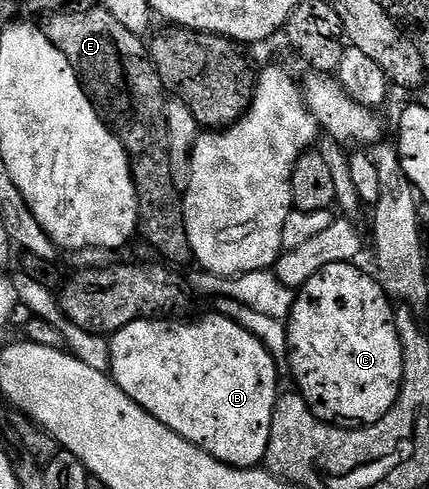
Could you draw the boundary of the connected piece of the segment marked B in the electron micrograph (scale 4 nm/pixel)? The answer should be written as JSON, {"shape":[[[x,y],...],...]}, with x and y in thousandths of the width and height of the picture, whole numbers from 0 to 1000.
{"shape":[[[503,638],[483,640],[483,648],[471,648],[464,656],[333,652],[298,661],[298,669],[289,669],[277,681],[263,683],[254,691],[256,753],[252,761],[266,773],[268,783],[289,800],[289,808],[305,812],[326,832],[336,832],[336,840],[345,840],[345,849],[373,857],[373,865],[382,865],[382,873],[410,881],[410,890],[420,890],[459,918],[473,918],[478,926],[494,930],[506,943],[517,943],[524,951],[548,951],[552,959],[590,959],[608,953],[620,939],[639,834],[653,810],[653,793],[648,796],[653,765],[634,726],[625,726],[625,710],[615,710],[615,701],[606,701],[606,693],[597,693],[597,685],[587,685],[587,677],[559,669],[559,661],[550,661],[541,652],[515,648]]]}

